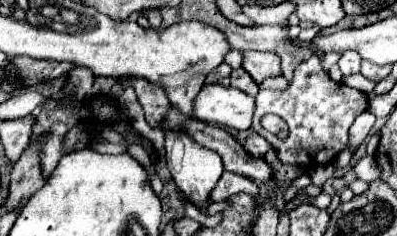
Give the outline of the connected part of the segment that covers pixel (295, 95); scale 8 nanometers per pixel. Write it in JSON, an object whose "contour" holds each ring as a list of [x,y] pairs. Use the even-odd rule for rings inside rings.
{"contour":[[[315,55],[293,69],[293,81],[287,85],[285,91],[261,89],[255,101],[257,101],[257,109],[255,109],[251,129],[263,135],[271,143],[279,161],[297,165],[303,169],[327,165],[341,151],[345,151],[345,147],[349,149],[349,127],[355,121],[355,117],[367,111],[369,107],[365,93],[351,89],[347,85],[335,83],[329,75],[325,75]],[[269,113],[279,115],[287,123],[289,137],[285,141],[277,139],[275,135],[271,135],[261,127],[261,119]]]}

